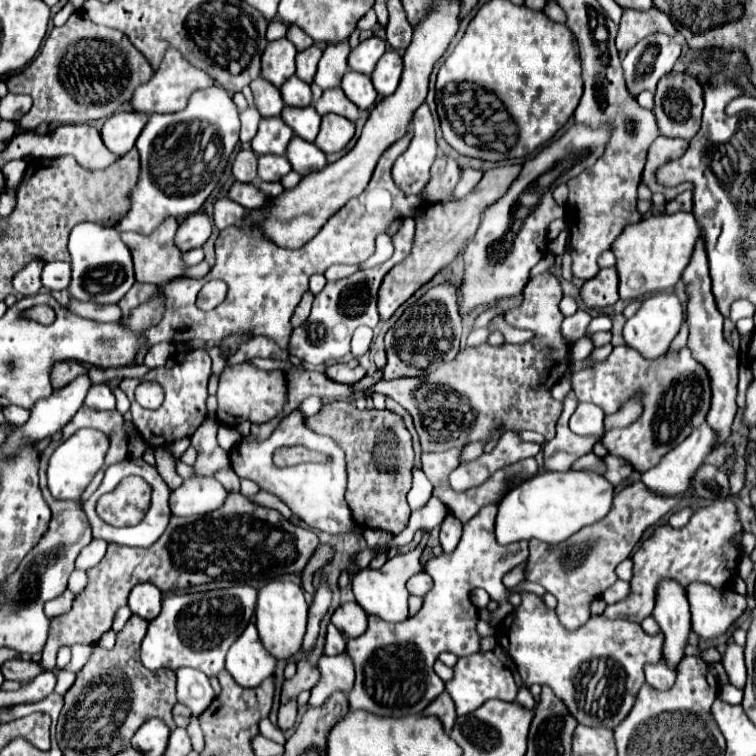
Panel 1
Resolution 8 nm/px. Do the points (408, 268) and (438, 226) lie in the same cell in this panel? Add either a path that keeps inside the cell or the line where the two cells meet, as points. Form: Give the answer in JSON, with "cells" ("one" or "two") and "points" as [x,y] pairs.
{"cells":"one","points":[[423,256]]}

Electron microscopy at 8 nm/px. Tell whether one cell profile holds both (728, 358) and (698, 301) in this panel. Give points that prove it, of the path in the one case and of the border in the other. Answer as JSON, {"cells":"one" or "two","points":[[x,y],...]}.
{"cells":"one","points":[[709,337]]}

